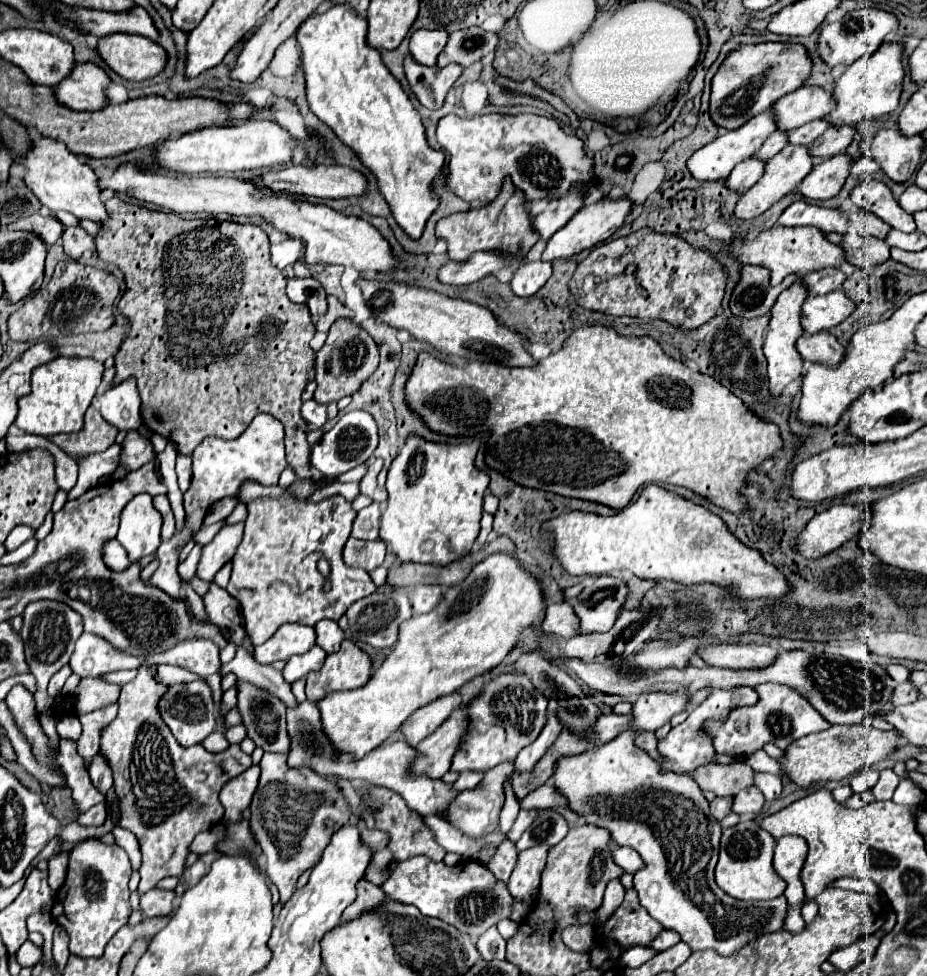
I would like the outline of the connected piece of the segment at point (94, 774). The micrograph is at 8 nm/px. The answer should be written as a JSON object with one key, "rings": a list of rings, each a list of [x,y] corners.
{"rings":[[[98,754],[98,756],[92,758],[92,766],[90,766],[88,772],[90,772],[92,784],[106,796],[108,790],[112,788],[112,770],[106,764],[106,760],[102,758],[102,754]]]}

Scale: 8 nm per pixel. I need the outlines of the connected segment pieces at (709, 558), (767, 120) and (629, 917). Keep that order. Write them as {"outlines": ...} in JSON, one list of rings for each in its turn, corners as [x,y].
{"outlines":[[[[646,486],[640,490],[636,500],[632,500],[626,508],[618,510],[614,516],[596,516],[586,512],[570,512],[562,514],[542,526],[544,532],[554,534],[556,538],[556,556],[560,564],[574,576],[604,576],[612,570],[628,568],[638,578],[652,580],[674,580],[680,584],[696,584],[696,582],[714,582],[720,586],[732,588],[740,598],[778,598],[784,596],[790,586],[780,570],[768,564],[758,550],[744,546],[736,536],[728,534],[726,524],[704,506],[698,506],[690,500],[684,500],[672,492],[666,492],[660,486]]],[[[764,112],[764,114],[758,114],[754,118],[750,118],[744,126],[740,126],[738,130],[732,130],[732,132],[726,132],[722,136],[718,136],[716,140],[712,140],[710,144],[706,144],[704,148],[696,150],[688,162],[686,162],[686,168],[690,170],[690,174],[696,178],[696,180],[724,180],[728,178],[728,174],[732,172],[732,168],[736,164],[740,164],[744,158],[750,158],[760,146],[762,142],[768,138],[768,134],[772,134],[776,130],[776,124],[772,122],[772,114]]],[[[626,890],[622,906],[614,912],[610,920],[606,920],[602,926],[596,928],[600,942],[604,930],[606,930],[606,940],[612,938],[622,946],[640,946],[654,940],[656,934],[660,934],[664,928],[660,926],[660,922],[652,920],[650,914],[638,904],[636,890]]]]}

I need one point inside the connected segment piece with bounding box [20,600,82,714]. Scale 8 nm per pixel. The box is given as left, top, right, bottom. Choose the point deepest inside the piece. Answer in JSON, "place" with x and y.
{"place":[50,629]}

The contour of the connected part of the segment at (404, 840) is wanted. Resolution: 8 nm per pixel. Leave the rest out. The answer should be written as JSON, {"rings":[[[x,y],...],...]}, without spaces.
{"rings":[[[362,784],[358,790],[356,790],[362,798],[362,804],[366,806],[366,812],[364,812],[364,824],[368,828],[380,828],[380,830],[386,830],[390,834],[390,844],[388,848],[392,850],[392,854],[398,858],[398,860],[408,860],[408,858],[414,858],[418,854],[424,854],[428,858],[432,858],[434,862],[440,862],[444,856],[446,856],[446,850],[440,848],[434,840],[434,836],[430,834],[430,830],[424,826],[420,814],[416,814],[414,810],[410,810],[404,802],[404,798],[400,798],[400,794],[388,790],[388,788],[380,788],[380,786],[374,786],[374,784]]]}

